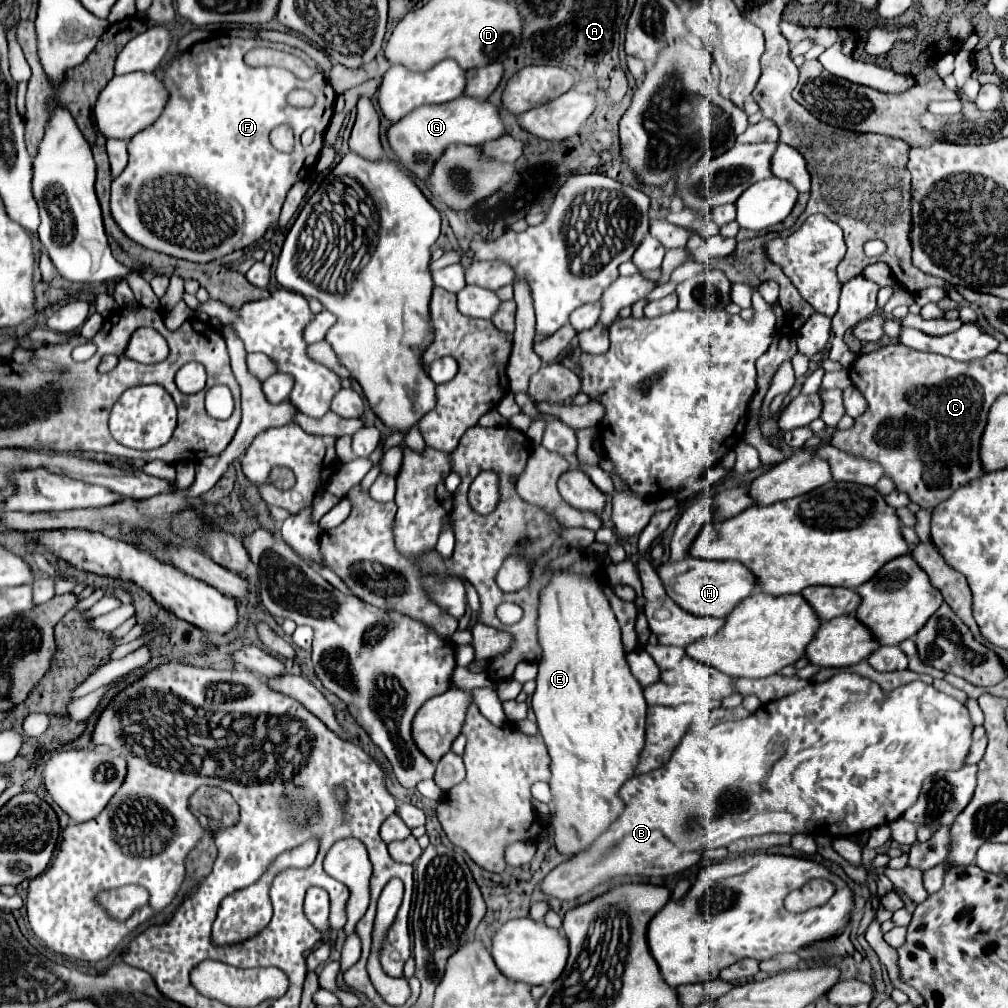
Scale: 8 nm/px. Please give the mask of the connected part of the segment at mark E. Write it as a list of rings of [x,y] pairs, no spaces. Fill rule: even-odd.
[[[556,572],[540,590],[538,602],[538,644],[542,658],[538,662],[536,690],[532,696],[532,710],[538,718],[540,734],[552,758],[550,790],[554,794],[550,828],[556,836],[556,848],[562,854],[574,856],[588,848],[622,812],[618,798],[620,786],[634,776],[636,760],[640,758],[646,732],[646,700],[644,690],[630,674],[626,652],[620,642],[620,626],[604,594],[602,580],[588,578],[576,572]]]

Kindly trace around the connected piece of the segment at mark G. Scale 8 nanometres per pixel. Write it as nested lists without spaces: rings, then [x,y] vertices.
[[[460,96],[446,104],[436,106],[420,106],[408,112],[402,120],[392,124],[386,130],[388,144],[392,152],[398,156],[402,166],[410,170],[422,182],[428,182],[430,170],[434,168],[434,160],[444,154],[450,144],[470,144],[482,146],[488,140],[496,140],[504,136],[504,124],[498,116],[498,110],[486,100],[472,100],[468,96]]]

